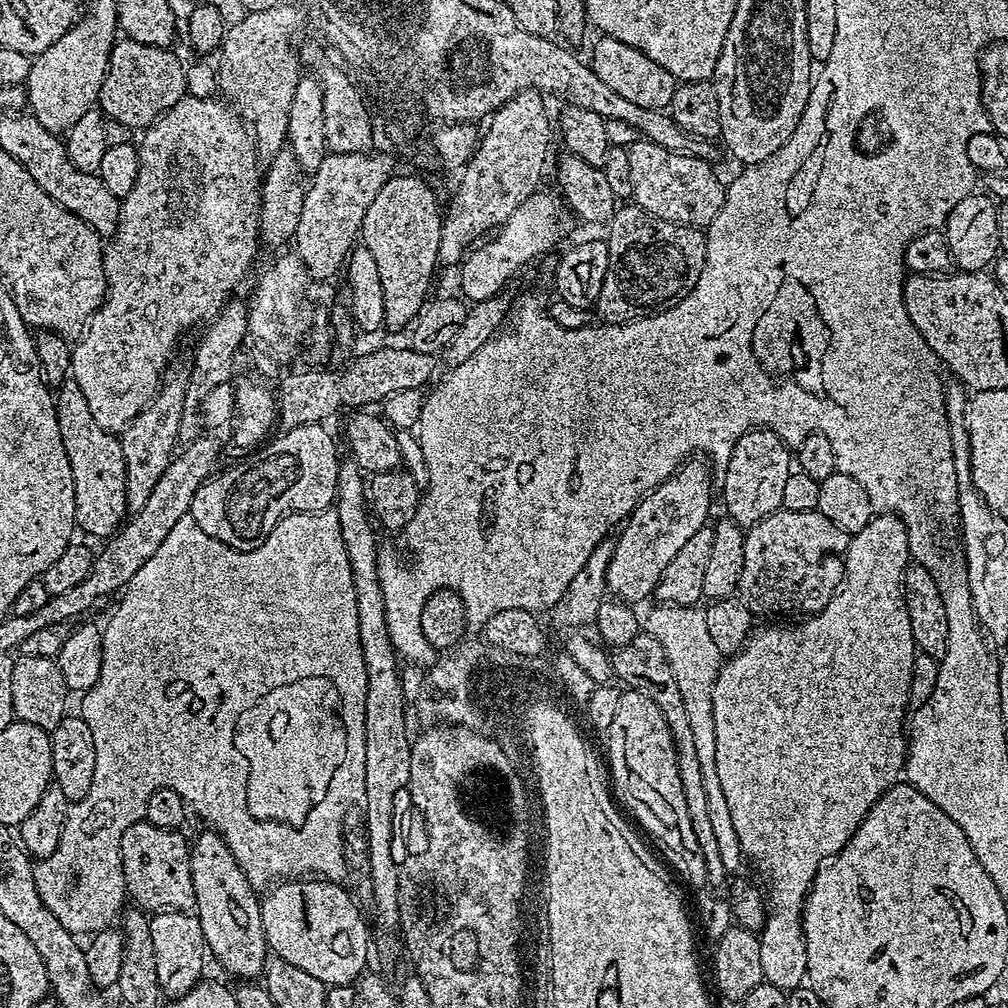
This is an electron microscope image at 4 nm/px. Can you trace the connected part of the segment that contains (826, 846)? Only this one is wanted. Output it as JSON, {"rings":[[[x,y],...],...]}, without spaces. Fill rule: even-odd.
{"rings":[[[891,514],[873,515],[872,521],[855,533],[848,541],[848,551],[842,557],[842,587],[831,602],[805,619],[797,628],[764,628],[760,633],[747,637],[746,643],[735,656],[729,656],[720,665],[720,673],[712,691],[712,713],[714,714],[714,738],[716,739],[716,765],[718,782],[722,782],[722,794],[726,794],[726,806],[730,806],[730,822],[738,834],[745,857],[756,863],[756,868],[768,879],[766,900],[770,905],[768,917],[758,935],[762,950],[762,970],[767,983],[778,986],[784,992],[799,988],[808,979],[806,966],[806,942],[802,935],[802,913],[804,899],[812,886],[812,879],[825,863],[841,852],[858,830],[866,814],[905,775],[905,760],[908,756],[906,735],[906,713],[910,708],[909,692],[913,684],[913,672],[918,649],[914,633],[910,631],[910,614],[906,610],[902,581],[909,563],[908,538],[899,516]]]}

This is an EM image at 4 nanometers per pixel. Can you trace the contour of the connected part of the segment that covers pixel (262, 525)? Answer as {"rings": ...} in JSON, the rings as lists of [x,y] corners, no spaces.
{"rings":[[[316,423],[298,426],[297,429],[292,429],[289,432],[281,432],[276,436],[277,440],[274,440],[274,438],[269,439],[259,450],[246,455],[244,459],[234,463],[231,468],[217,473],[211,479],[205,481],[202,486],[198,487],[198,492],[194,495],[190,513],[194,518],[194,522],[198,522],[198,526],[202,526],[202,530],[206,530],[206,534],[210,534],[210,538],[218,538],[218,542],[222,542],[239,552],[249,552],[258,547],[267,538],[270,530],[274,530],[274,526],[278,526],[278,522],[282,522],[284,516],[289,516],[292,512],[323,512],[331,509],[336,498],[341,457],[339,455],[336,456],[336,444],[332,441],[331,434],[324,427],[323,423]]]}

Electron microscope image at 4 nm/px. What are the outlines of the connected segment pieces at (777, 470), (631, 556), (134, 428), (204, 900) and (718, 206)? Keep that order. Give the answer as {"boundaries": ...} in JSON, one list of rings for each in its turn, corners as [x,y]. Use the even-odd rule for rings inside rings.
{"boundaries":[[[[754,428],[752,431],[742,434],[730,454],[730,462],[722,470],[724,476],[724,508],[727,519],[733,520],[741,528],[747,530],[753,524],[762,522],[770,514],[779,512],[782,509],[782,489],[786,486],[786,478],[794,471],[794,456],[788,445],[778,438],[768,428]]],[[[689,458],[669,480],[660,483],[636,505],[632,515],[619,529],[620,536],[615,539],[610,569],[610,592],[615,599],[636,602],[632,600],[644,600],[655,593],[666,566],[670,566],[670,558],[674,558],[674,554],[682,550],[682,545],[709,523],[712,475],[713,469],[703,459]]],[[[169,363],[164,369],[160,390],[148,401],[148,407],[133,418],[131,424],[119,433],[122,454],[126,458],[126,496],[128,511],[135,514],[146,506],[158,478],[162,477],[173,460],[180,440],[180,423],[182,422],[183,402],[189,381],[189,365]]],[[[204,830],[197,840],[191,841],[192,861],[190,870],[194,878],[194,894],[196,895],[196,906],[194,915],[199,918],[204,935],[204,943],[207,951],[216,955],[216,960],[240,982],[252,982],[257,978],[263,977],[266,971],[266,965],[270,959],[270,949],[266,942],[266,934],[262,926],[260,917],[260,900],[258,899],[257,889],[252,887],[251,882],[246,878],[242,866],[230,854],[230,846],[217,832]]],[[[639,138],[627,147],[630,175],[634,181],[631,199],[642,210],[675,224],[707,229],[724,205],[725,184],[715,176],[713,165],[697,156],[671,152],[654,142]]]]}

